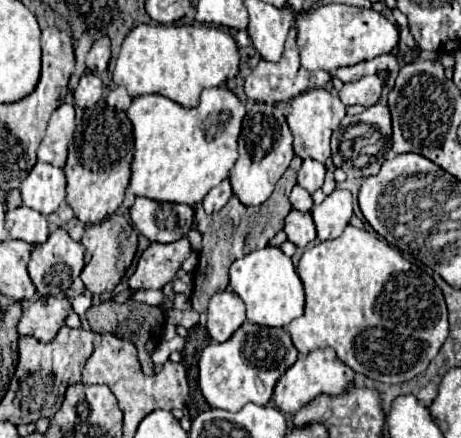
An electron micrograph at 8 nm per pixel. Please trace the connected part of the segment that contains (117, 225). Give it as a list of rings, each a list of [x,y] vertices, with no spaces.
[[[112,214],[99,223],[86,226],[81,242],[88,251],[93,251],[92,260],[84,266],[84,270],[80,274],[82,282],[96,296],[100,296],[104,292],[112,292],[114,286],[124,276],[124,272],[128,270],[128,266],[132,264],[132,258],[134,258],[134,252],[138,246],[134,228],[130,226],[130,222],[124,216]]]

